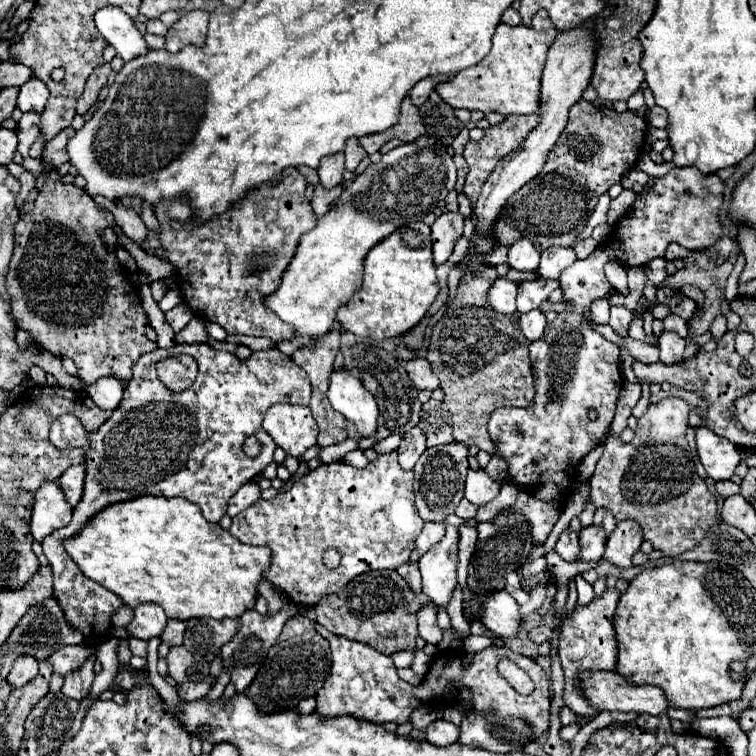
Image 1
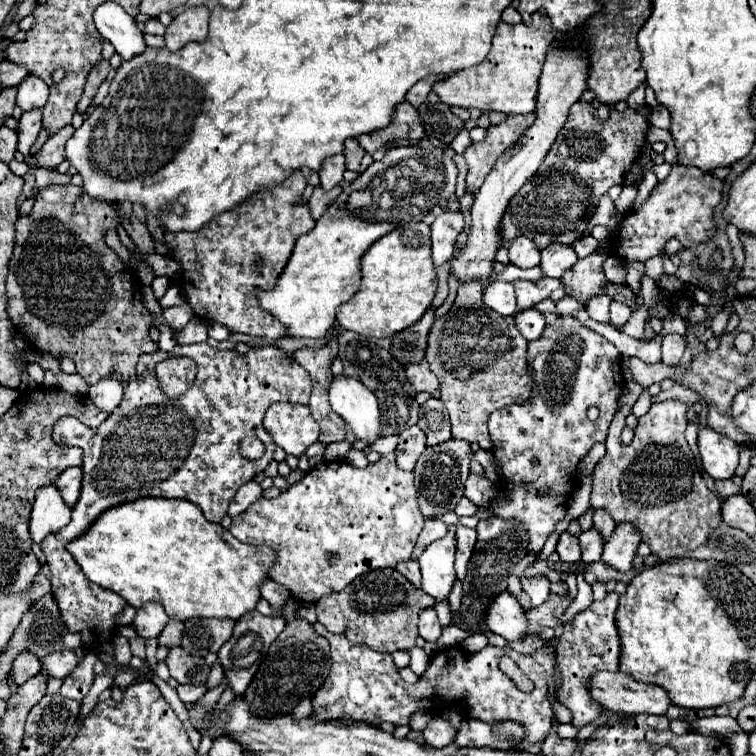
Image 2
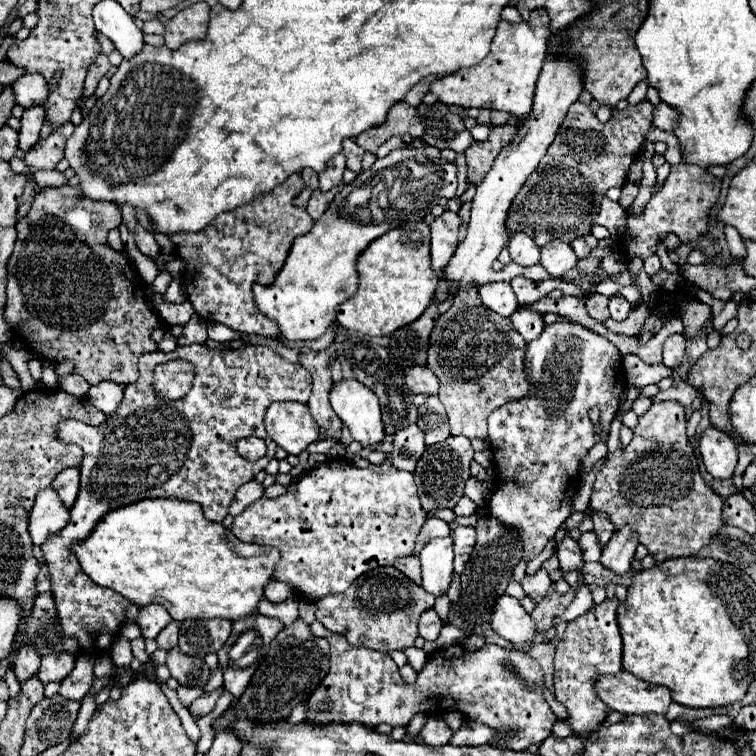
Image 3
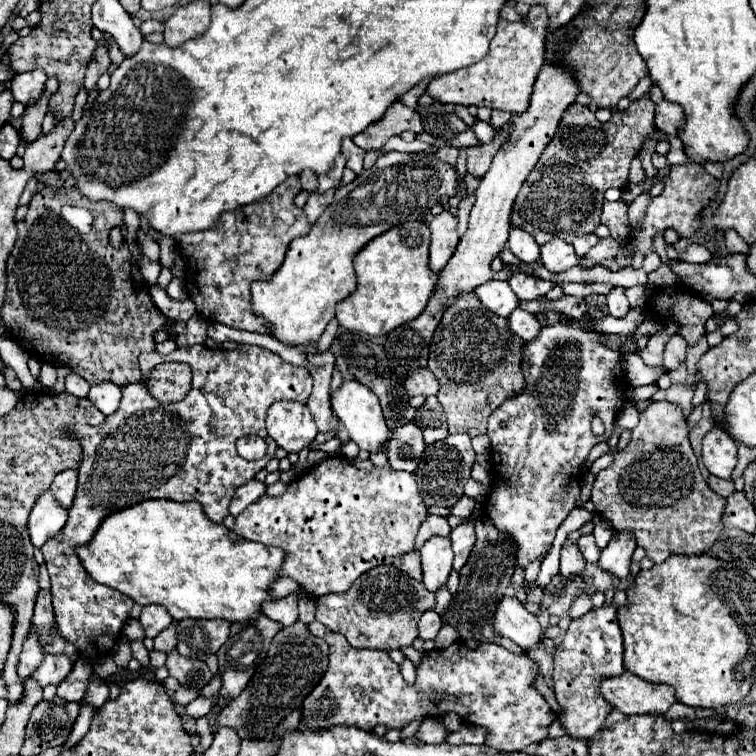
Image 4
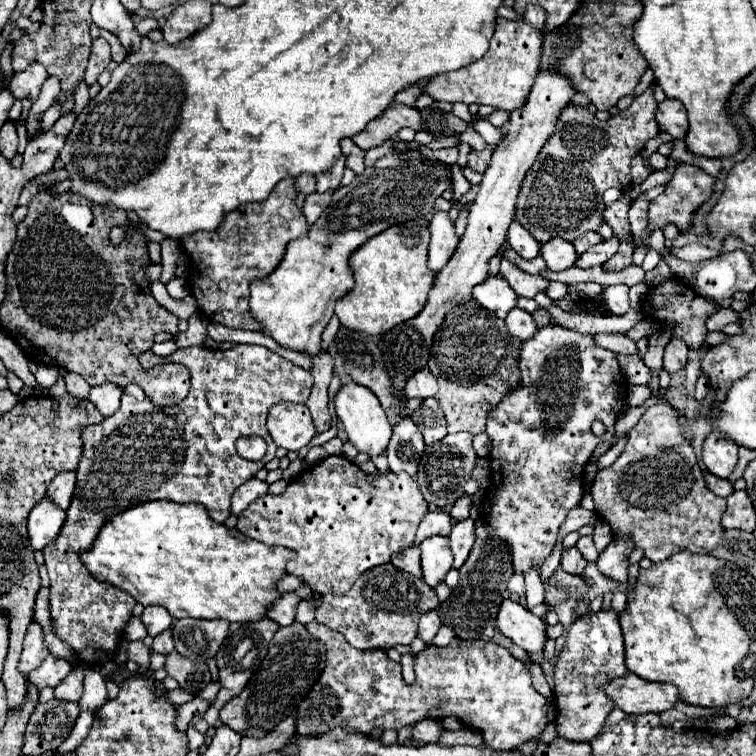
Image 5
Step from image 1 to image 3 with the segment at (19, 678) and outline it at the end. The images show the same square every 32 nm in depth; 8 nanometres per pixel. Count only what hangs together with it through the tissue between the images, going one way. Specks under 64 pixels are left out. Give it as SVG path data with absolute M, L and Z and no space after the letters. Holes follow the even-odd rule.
M24 644L18 652L18 656L16 656L16 662L14 662L16 678L20 682L26 682L28 678L32 678L40 668L40 660L42 660L42 656L38 654L36 646L34 644Z

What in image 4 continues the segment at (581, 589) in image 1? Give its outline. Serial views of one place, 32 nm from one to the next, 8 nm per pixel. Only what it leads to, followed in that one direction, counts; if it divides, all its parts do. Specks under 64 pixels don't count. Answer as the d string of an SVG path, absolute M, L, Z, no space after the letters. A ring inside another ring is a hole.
M581 594L574 600L570 608L569 616L571 619L579 618L589 612L592 607L591 598L587 594Z

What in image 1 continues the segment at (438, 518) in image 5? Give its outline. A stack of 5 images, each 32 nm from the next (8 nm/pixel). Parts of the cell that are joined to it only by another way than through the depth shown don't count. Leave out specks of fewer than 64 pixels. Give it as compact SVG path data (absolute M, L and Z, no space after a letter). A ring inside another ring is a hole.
M426 522L426 524L424 524L424 530L422 530L420 536L416 538L416 548L414 548L410 560L416 562L432 544L436 544L438 540L442 540L444 532L446 532L444 522Z

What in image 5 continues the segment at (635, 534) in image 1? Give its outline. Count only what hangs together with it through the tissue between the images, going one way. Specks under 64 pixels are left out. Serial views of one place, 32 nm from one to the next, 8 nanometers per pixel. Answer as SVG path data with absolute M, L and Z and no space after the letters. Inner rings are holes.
M626 538L612 540L612 544L596 560L598 570L606 578L610 578L618 584L624 584L626 578L628 578L628 556L630 556L632 550L634 550L632 540L626 540Z

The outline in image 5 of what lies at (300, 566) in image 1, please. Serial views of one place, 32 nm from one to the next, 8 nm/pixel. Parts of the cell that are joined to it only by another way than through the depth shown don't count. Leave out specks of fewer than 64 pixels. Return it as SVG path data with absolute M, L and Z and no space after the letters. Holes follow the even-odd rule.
M328 456L316 466L308 466L296 480L288 484L282 494L266 494L254 500L240 516L236 528L264 544L280 544L292 548L298 556L286 564L288 574L304 578L316 594L344 594L352 588L356 578L368 568L390 562L394 552L410 546L416 536L416 528L424 514L428 512L426 500L416 484L416 480L404 472L388 476L380 474L376 480L370 480L352 460L346 456Z

